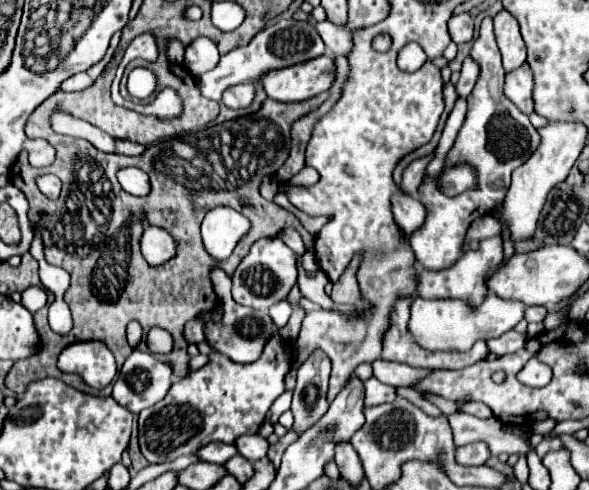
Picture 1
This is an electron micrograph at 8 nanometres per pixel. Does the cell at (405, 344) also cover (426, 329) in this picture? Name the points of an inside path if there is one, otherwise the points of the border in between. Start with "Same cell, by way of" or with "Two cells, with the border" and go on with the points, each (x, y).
Two cells, with the border (412, 297), (408, 330), (412, 332), (418, 346), (432, 352), (465, 352), (469, 351), (475, 343), (478, 343), (478, 340), (486, 342)

